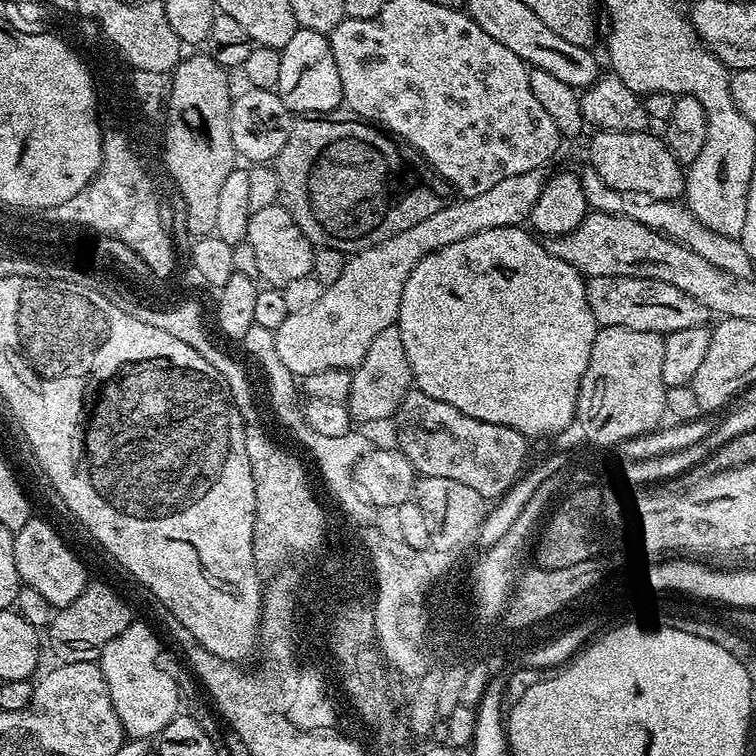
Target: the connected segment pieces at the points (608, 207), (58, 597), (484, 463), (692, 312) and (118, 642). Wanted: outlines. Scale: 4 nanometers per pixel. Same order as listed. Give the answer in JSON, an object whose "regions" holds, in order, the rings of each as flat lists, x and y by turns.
{"regions":[[[589,187,586,196,599,211,626,216,629,220,637,220,651,232,659,232,661,236,667,236,668,239,675,240,677,244,683,244,685,248,698,254,698,258,706,258,706,262,710,262,710,266,718,266,718,270,726,270,726,274,734,274,734,278,753,279,754,261,746,254,739,239,722,236,702,226,698,222,698,218,694,218,692,211,683,203,651,200,640,192,614,192,611,188,595,187]],[[34,518,22,526,20,532,14,536,14,560,18,566,21,581,27,587,38,590,46,602,52,604,53,609,59,610,70,606,84,589,88,587,86,582,86,564,68,549,68,544,40,518]],[[419,390,413,391,399,409,399,420,400,451,413,462,422,460,426,470,434,466,435,475,442,479,475,486,483,486,487,480,501,480,504,486,508,486,521,475,524,459,528,456,529,437,518,430,470,418,462,414,462,410,450,406,450,402,442,402]],[[593,276,585,283,586,302,597,325,606,328,625,328,667,334,674,330,699,328,710,319,708,309,690,294,657,280,643,280,633,276]],[[134,622,118,638,114,638,98,653,100,669,108,682,108,693,114,710,122,722,125,733,132,738,156,738,171,720,175,719,180,708,180,684,164,661,164,648,156,637,156,632,148,624]]]}

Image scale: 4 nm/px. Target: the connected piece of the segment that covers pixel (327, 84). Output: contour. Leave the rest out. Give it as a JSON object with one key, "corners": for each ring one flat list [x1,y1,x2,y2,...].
{"corners":[[297,27,294,38,290,38,290,42,280,49,280,57,282,67,275,91,279,92,285,106,291,108,293,113,332,114,339,109,336,107,344,104,342,78,338,78,338,66,325,33]]}

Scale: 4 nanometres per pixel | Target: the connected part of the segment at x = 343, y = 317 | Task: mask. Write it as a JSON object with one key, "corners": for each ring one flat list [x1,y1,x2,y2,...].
{"corners":[[535,168,526,170,526,174,514,174,514,178,502,178,502,182,498,182,498,186,490,186,486,194,456,198,453,204,445,203,434,214,430,214,430,218,418,222,418,226,410,226,410,230,402,230,402,234,383,240,380,244,361,247,361,252,344,264,337,280,325,287,322,298,318,298,314,306,304,308,300,312,289,313,287,323,291,328,296,324,292,328,292,337,288,340,288,354,286,352,289,370,296,378,307,378,326,370,335,368,352,370,363,364,364,355,370,350,378,334,382,334,382,330,399,321,402,290,417,262,423,256,437,252,442,246,450,246,454,242,462,242,462,238,482,234,482,230,515,228,523,225,542,194,546,183,544,174,546,174,544,168]]}

